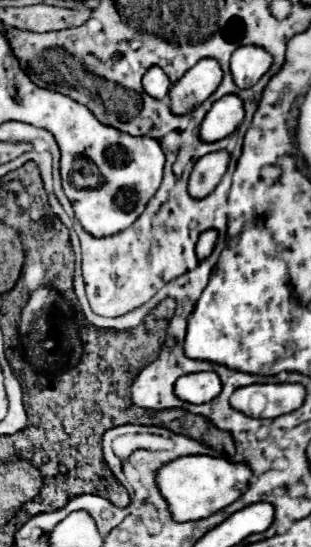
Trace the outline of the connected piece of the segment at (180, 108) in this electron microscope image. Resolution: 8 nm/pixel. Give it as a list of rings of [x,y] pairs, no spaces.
[[[212,58],[200,60],[170,88],[172,112],[176,114],[190,112],[196,104],[202,104],[210,94],[214,94],[220,82],[222,82],[220,64]]]

